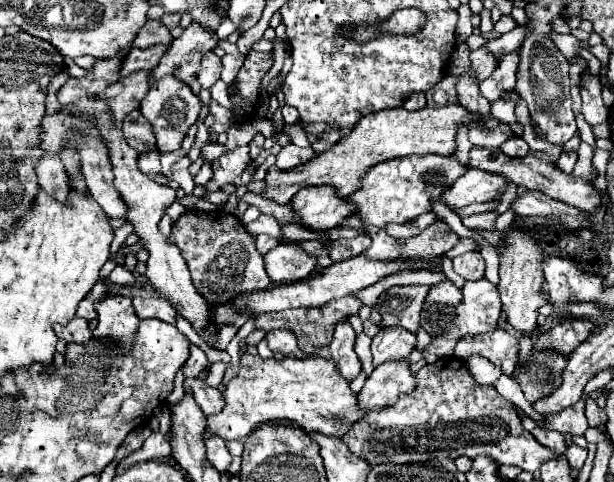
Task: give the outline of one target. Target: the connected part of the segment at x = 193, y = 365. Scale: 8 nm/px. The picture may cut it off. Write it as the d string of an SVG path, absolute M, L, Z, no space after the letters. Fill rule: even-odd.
M191 345L191 347L189 347L189 359L187 359L185 365L181 367L183 375L185 375L185 377L199 377L207 367L209 367L209 361L207 361L205 353L203 353L197 345Z

